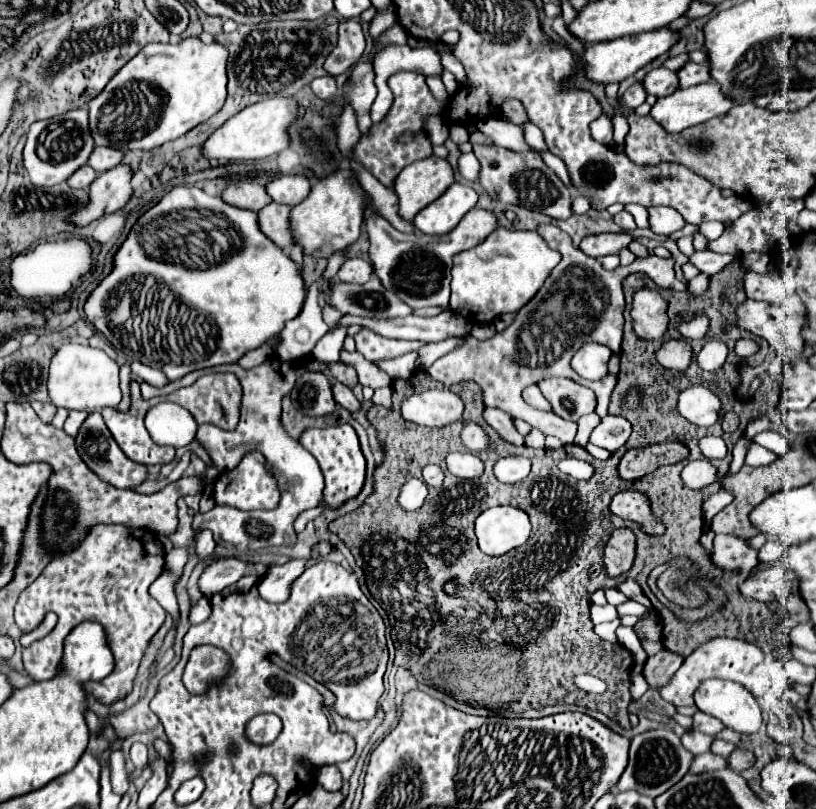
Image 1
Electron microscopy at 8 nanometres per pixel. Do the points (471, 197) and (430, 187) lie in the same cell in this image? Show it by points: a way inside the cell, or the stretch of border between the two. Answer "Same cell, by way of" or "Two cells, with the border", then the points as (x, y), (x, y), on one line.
Two cells, with the border (413, 222), (416, 215), (424, 207), (427, 207), (432, 201), (443, 195), (446, 189), (455, 183)

